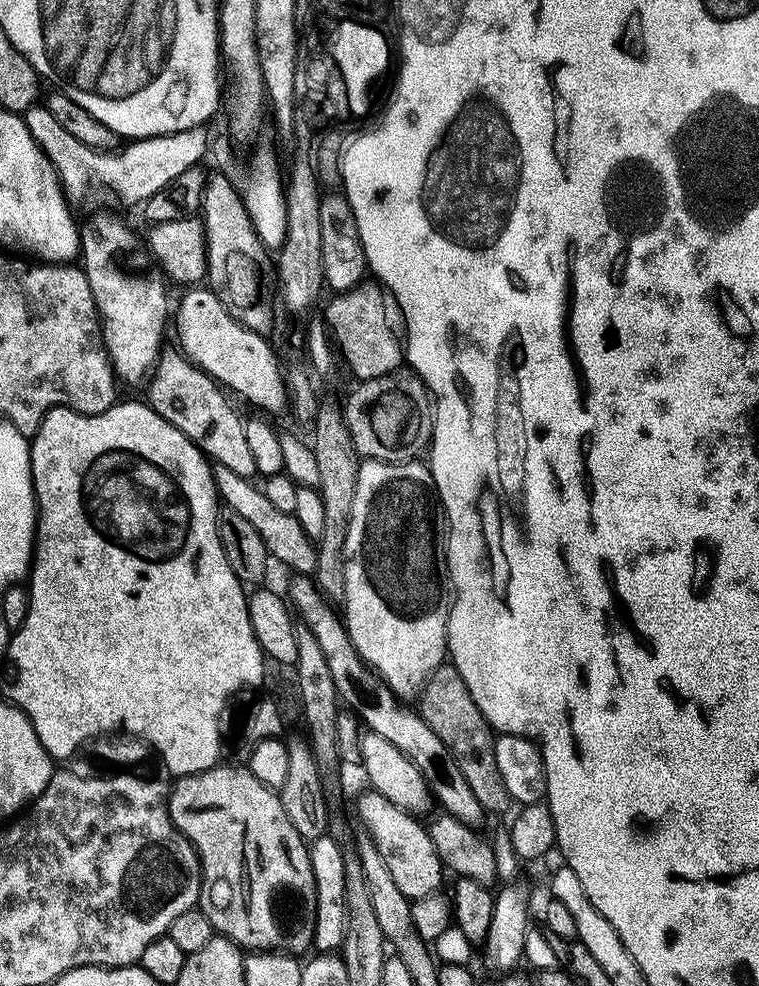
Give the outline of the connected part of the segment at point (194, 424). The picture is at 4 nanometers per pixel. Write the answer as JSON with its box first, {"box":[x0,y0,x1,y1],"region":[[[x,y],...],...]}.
{"box":[146,350,257,481],"region":[[[176,350],[169,356],[168,353],[161,355],[147,388],[146,400],[150,407],[179,432],[184,432],[199,444],[209,461],[232,470],[244,480],[251,481],[257,475],[254,454],[250,454],[250,442],[246,442],[245,421],[240,421],[239,414],[232,409],[225,389],[186,356]]]}

